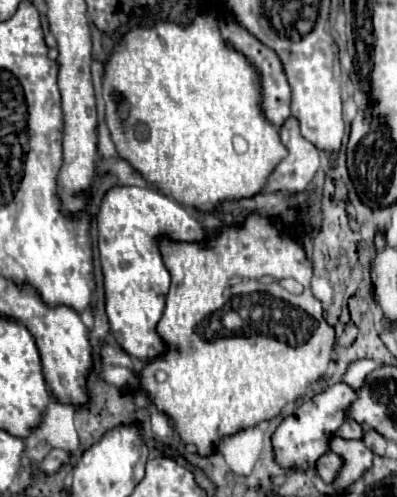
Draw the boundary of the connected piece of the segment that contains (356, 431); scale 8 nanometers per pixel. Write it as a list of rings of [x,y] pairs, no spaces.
[[[346,418],[342,428],[336,432],[340,438],[362,438],[362,426],[352,418]]]

